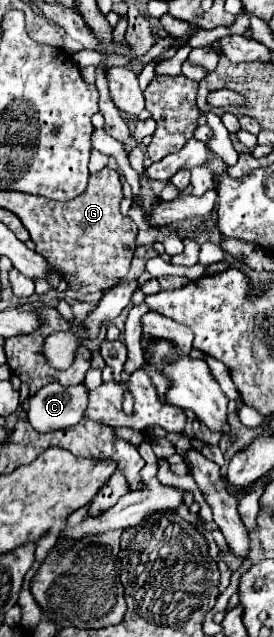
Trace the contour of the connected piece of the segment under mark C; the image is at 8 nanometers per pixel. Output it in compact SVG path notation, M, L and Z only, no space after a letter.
M50 383L30 397L30 425L42 433L68 429L84 419L84 407L88 407L88 389L82 383L74 387Z

